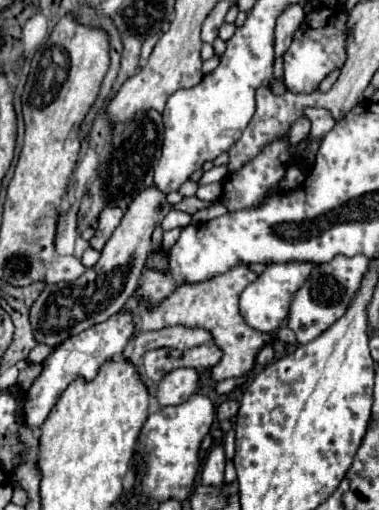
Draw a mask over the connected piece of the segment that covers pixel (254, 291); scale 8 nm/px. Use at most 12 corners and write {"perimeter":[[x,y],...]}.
{"perimeter":[[306,262],[268,264],[240,294],[240,314],[272,334],[288,316]]}

